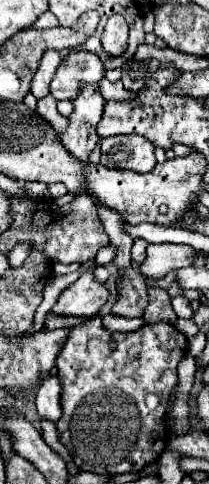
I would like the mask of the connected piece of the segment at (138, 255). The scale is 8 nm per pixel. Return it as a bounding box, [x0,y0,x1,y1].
[131,238,148,264]

